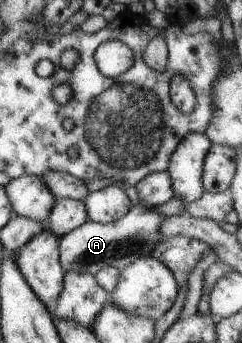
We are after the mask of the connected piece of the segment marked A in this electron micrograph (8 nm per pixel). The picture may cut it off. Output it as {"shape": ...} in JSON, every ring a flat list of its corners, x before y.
{"shape":[[141,201,133,204,123,217,108,224,98,224,88,219,59,239,61,267,64,272,77,270,93,275,106,267,121,271,140,257,152,255,156,245,163,239,160,227,164,219,154,208]]}

